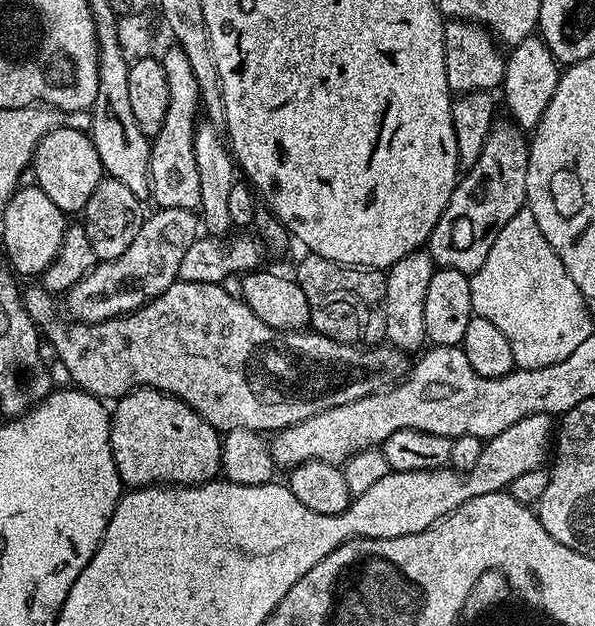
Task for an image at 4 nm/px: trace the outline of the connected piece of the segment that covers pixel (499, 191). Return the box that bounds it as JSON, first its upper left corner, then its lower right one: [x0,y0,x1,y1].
[425,125,528,276]

